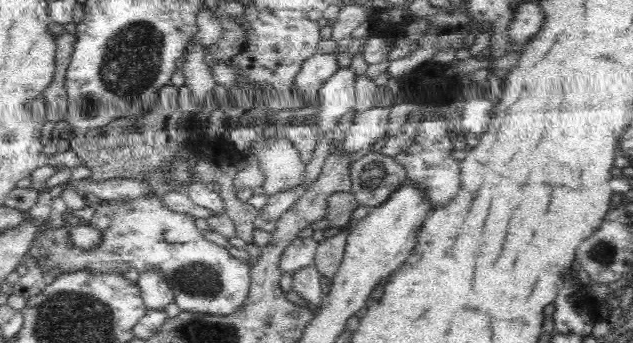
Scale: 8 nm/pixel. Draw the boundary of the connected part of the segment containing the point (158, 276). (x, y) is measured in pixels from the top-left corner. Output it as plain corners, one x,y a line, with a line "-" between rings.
159,271
139,273
137,281
143,302
148,310
166,308
174,300
173,289

